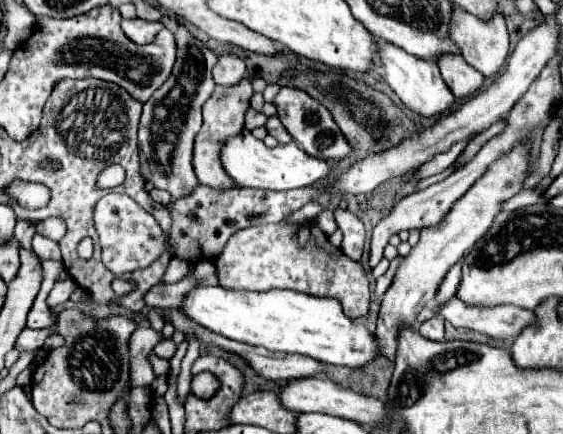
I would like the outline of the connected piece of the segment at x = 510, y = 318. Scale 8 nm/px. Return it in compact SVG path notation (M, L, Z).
M455 296L435 312L457 328L469 328L503 340L515 340L523 326L533 322L531 310L521 310L515 306L469 306Z

